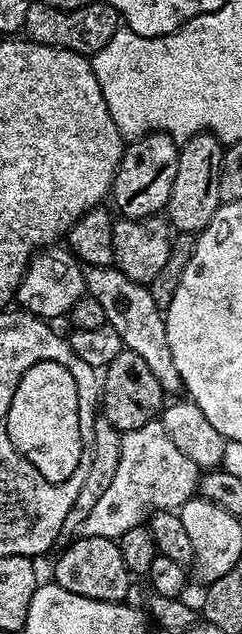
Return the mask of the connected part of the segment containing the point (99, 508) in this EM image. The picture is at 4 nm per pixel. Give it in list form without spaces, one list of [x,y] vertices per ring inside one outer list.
[[[155,420],[140,428],[123,431],[120,442],[119,467],[111,486],[100,496],[91,515],[84,520],[81,535],[119,539],[129,528],[141,525],[150,510],[178,510],[199,487],[200,467],[188,459],[164,432],[161,421]]]

